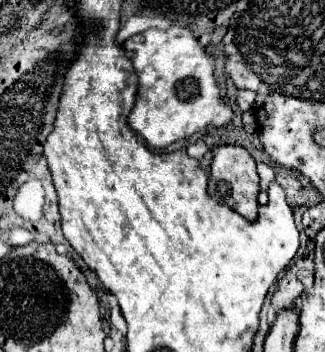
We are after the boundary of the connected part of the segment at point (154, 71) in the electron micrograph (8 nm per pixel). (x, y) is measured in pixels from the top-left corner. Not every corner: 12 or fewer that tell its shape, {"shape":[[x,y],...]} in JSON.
{"shape":[[150,28],[124,52],[128,126],[166,148],[230,124],[214,58],[190,28]]}

